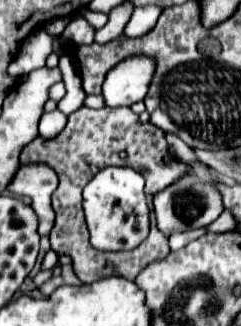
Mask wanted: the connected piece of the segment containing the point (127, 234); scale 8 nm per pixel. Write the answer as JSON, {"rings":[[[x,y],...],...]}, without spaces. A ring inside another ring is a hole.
{"rings":[[[109,166],[83,190],[83,210],[91,232],[91,246],[103,252],[121,252],[137,248],[149,236],[149,206],[143,192],[145,180],[133,168]]]}

